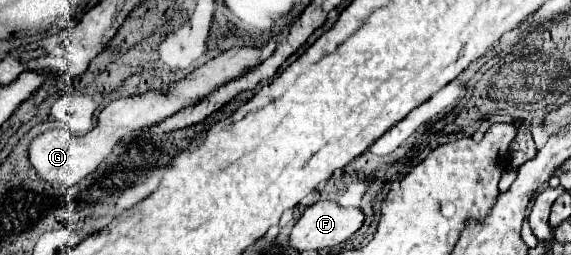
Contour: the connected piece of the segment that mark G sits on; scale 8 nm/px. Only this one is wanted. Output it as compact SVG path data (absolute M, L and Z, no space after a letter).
M275 38L271 42L257 42L255 46L231 48L227 52L219 54L217 58L209 60L205 66L197 68L185 80L179 80L177 84L169 86L167 92L151 90L151 92L145 92L145 94L139 94L139 96L113 100L111 104L107 104L101 110L97 126L91 132L87 132L85 136L73 136L67 130L49 130L49 132L37 136L31 142L31 146L29 146L29 162L31 162L31 166L37 172L37 176L43 182L61 184L65 188L71 188L81 178L91 174L111 154L113 146L125 134L149 128L153 124L165 120L167 116L173 116L177 110L181 110L181 106L191 106L191 102L199 102L201 98L205 98L205 94L209 94L209 90L213 90L221 82L231 82L233 78L241 76L245 70L253 68L257 62L263 62L265 58L269 58L269 54L277 46L277 42L279 42L279 38Z

